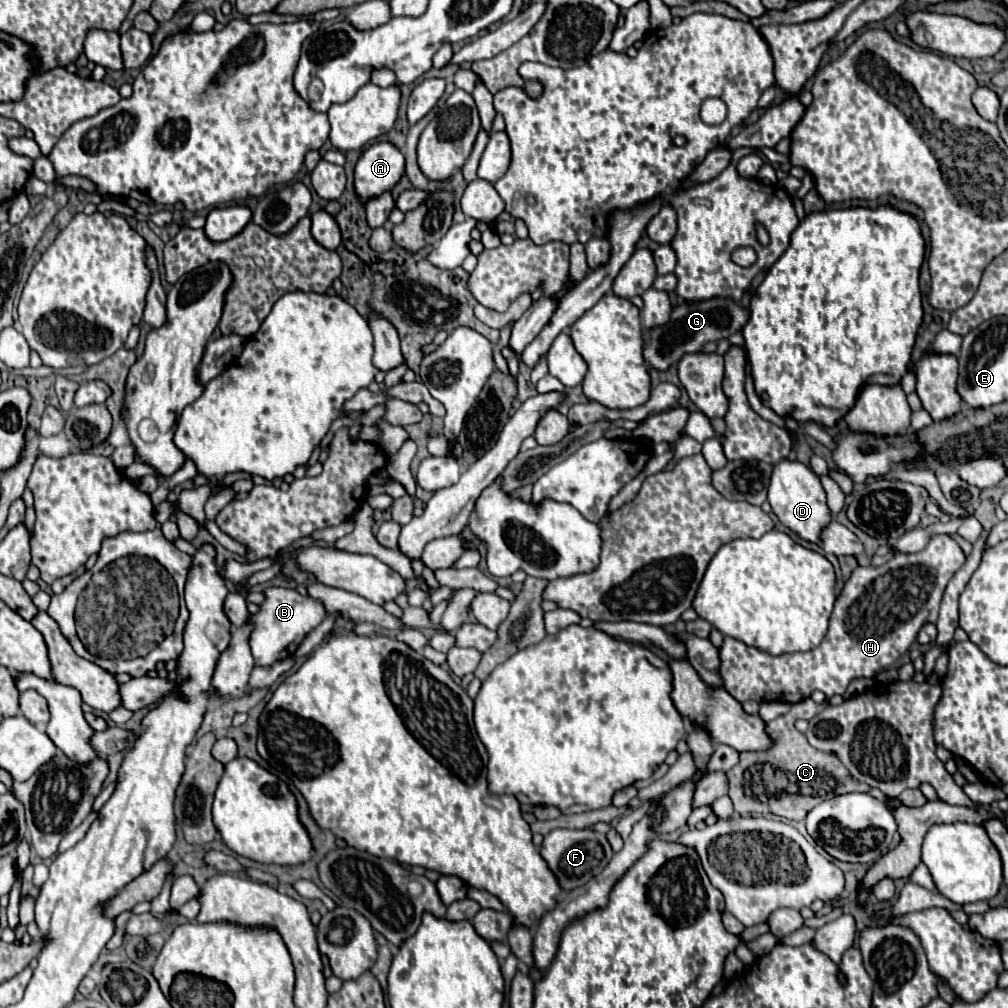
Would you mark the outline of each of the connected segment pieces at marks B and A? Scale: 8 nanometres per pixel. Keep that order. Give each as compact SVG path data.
M276 587L276 589L266 589L264 595L266 601L260 605L260 613L250 615L250 621L254 623L254 631L250 635L249 645L254 657L254 665L258 667L266 667L280 661L284 653L288 653L290 657L298 649L302 639L324 619L322 603L308 595L300 595L294 589Z
M378 141L370 145L354 167L354 193L362 205L370 197L378 197L392 191L404 177L402 151L390 141Z

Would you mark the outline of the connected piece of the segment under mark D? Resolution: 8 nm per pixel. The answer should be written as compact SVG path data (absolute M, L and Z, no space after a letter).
M784 459L774 465L772 483L768 489L768 501L770 501L776 517L792 533L796 533L800 539L804 539L808 543L818 543L818 533L822 533L822 529L826 529L826 525L830 525L830 521L832 521L832 513L826 503L826 491L822 487L818 475L812 473L806 465L802 465L798 461Z

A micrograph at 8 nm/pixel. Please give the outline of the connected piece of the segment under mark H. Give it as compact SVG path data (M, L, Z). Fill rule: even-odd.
M932 535L926 549L918 553L894 553L894 557L888 563L876 569L870 569L870 567L854 569L842 593L836 599L828 633L824 635L818 647L804 653L772 657L756 647L744 645L738 639L724 637L724 643L718 649L722 687L740 703L744 701L798 703L808 699L816 689L826 693L826 697L842 695L854 677L874 677L878 671L890 667L896 659L900 659L910 649L922 625L936 623L944 587L964 563L966 563L966 557L960 545L950 535Z

